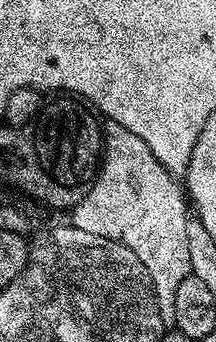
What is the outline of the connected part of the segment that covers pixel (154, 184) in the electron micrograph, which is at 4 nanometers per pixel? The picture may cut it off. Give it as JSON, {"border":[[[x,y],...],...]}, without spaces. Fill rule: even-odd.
{"border":[[[106,121],[98,176],[88,195],[72,210],[72,224],[80,231],[118,241],[136,251],[152,279],[158,306],[166,319],[176,315],[176,287],[192,273],[186,218],[188,197],[183,186],[174,181],[177,181],[175,174],[160,164],[140,135],[132,135],[120,123]]]}

